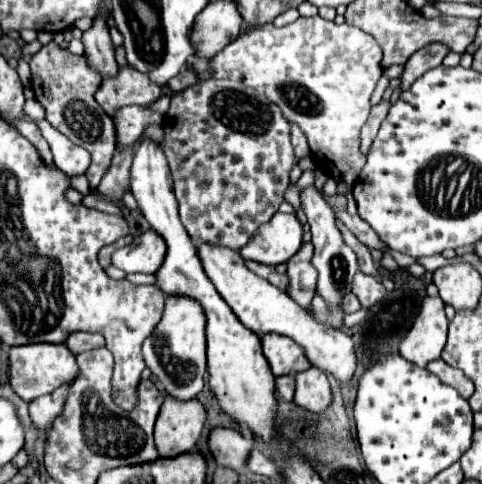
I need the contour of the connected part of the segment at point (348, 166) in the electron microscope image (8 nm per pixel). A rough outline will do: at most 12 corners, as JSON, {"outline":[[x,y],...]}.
{"outline":[[320,16],[256,26],[214,78],[278,104],[354,186],[382,48]]}

